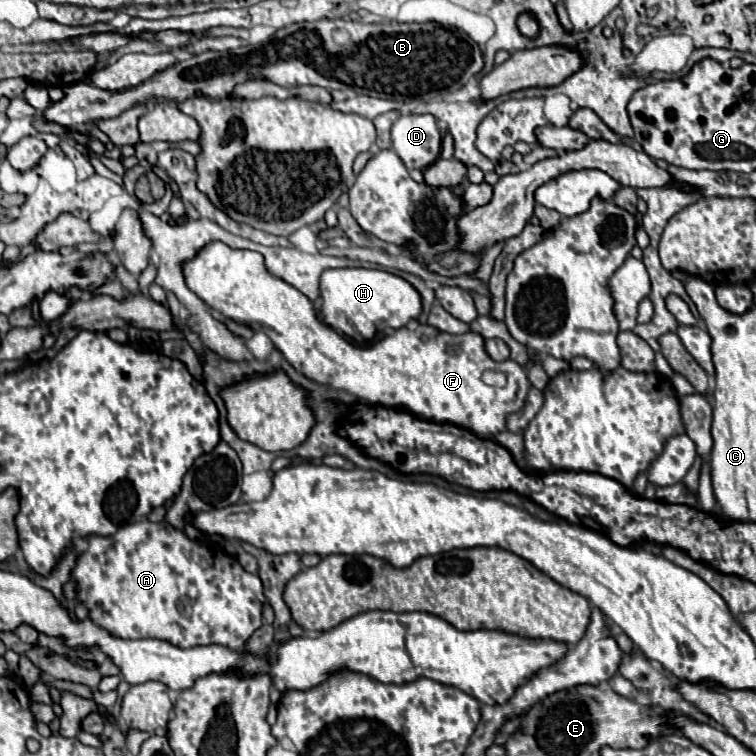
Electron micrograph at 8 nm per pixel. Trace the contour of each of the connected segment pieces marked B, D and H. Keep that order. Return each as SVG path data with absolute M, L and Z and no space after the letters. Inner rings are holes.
M321 19L283 27L271 41L261 45L247 45L225 53L207 51L187 61L179 61L171 69L157 73L135 89L107 93L103 89L93 89L87 83L71 85L71 89L63 89L65 99L43 111L43 119L63 127L81 127L85 123L93 123L95 119L117 117L137 103L147 103L151 97L185 101L195 95L209 95L211 99L223 99L231 95L235 85L249 79L267 79L281 87L315 85L323 89L339 89L345 93L351 89L359 95L389 101L405 101L407 97L423 99L427 95L431 97L459 91L473 75L481 71L481 67L483 57L475 41L471 41L465 33L447 31L437 23L407 25L391 21L385 25L367 25L341 21L335 25L335 19ZM335 27L347 29L347 45L335 43Z
M401 115L391 129L391 149L407 169L429 167L441 151L441 135L433 115Z
M327 269L321 275L319 289L323 299L319 319L357 343L367 343L375 339L387 327L405 327L421 313L421 295L415 291L415 287L397 275L379 269Z

